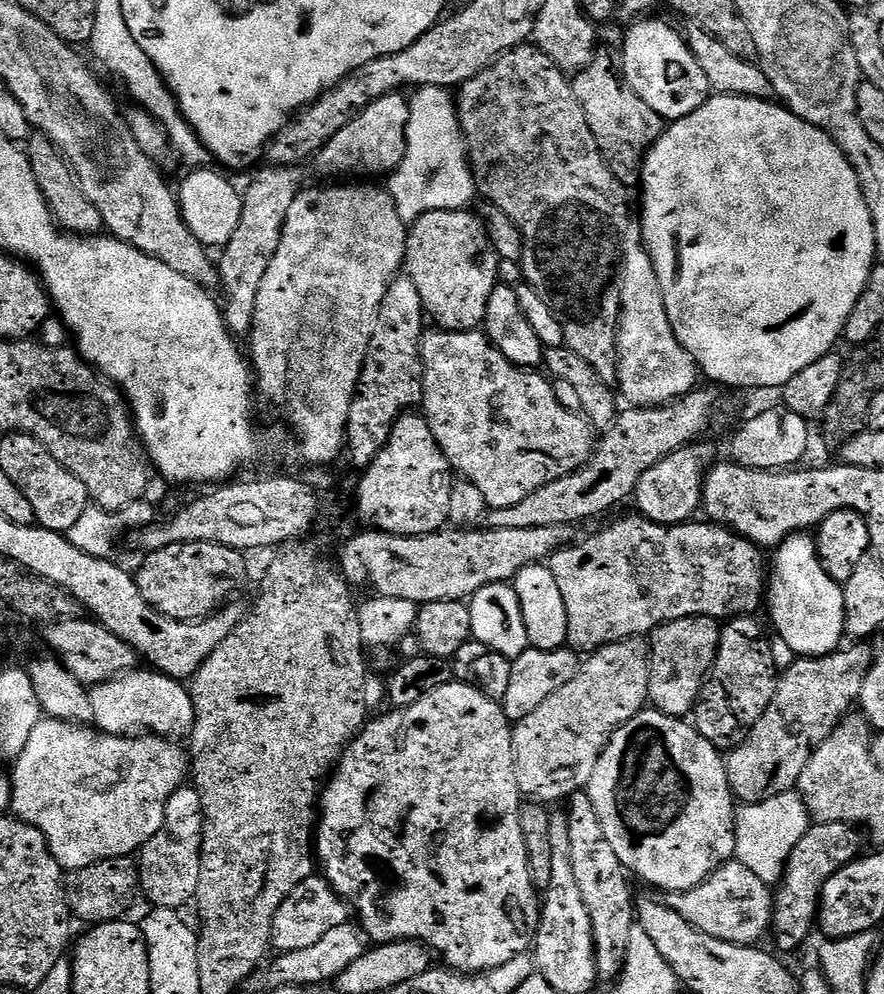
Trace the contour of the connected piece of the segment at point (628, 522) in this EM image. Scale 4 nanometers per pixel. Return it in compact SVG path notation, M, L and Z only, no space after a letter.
M631 514L632 516L624 516L621 520L616 520L613 524L608 524L605 528L600 528L597 532L589 534L585 540L577 539L575 542L568 545L567 548L560 548L550 559L547 561L546 567L548 567L554 574L554 582L558 582L558 590L562 594L562 602L566 602L566 626L568 627L568 642L567 647L571 648L573 652L577 654L591 654L598 651L600 648L604 648L608 644L616 644L620 640L634 640L637 638L647 637L656 628L661 628L666 622L674 622L678 618L690 618L691 616L709 616L716 621L723 621L725 618L731 618L733 616L751 616L757 610L756 607L763 605L766 600L766 560L764 564L765 553L762 551L760 545L752 544L749 542L746 536L739 535L732 531L727 526L721 526L715 522L703 522L704 524L696 524L697 522L689 522L687 524L655 524L650 522L646 517L639 514Z

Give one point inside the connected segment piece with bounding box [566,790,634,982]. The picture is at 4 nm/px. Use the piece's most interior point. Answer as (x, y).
(602, 877)

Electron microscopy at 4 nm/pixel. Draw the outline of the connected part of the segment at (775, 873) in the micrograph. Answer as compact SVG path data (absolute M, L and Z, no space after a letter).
M795 791L778 794L766 802L745 804L739 809L736 818L736 855L735 859L744 864L762 882L769 886L779 884L784 868L788 865L790 850L802 842L802 834L810 826L810 817L803 800Z

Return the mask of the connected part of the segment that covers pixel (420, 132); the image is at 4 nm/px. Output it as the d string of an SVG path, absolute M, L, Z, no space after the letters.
M418 88L411 93L410 118L406 134L406 154L404 161L391 173L390 191L398 212L405 222L417 220L430 210L467 209L472 195L477 195L478 189L472 175L472 165L468 162L468 147L464 145L464 136L460 132L460 120L456 116L454 96L447 88Z

